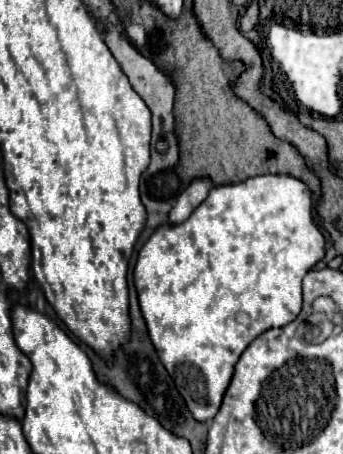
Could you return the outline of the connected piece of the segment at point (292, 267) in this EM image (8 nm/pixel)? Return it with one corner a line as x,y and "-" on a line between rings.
263,174
263,176
247,178
245,182
239,182
239,184
215,186
215,188
211,188
209,196
193,210
193,214
185,222
181,222
181,224
163,224
159,228
155,228
151,238
139,250
137,264
135,264
135,270
133,270
135,288
137,288
137,294
139,294
139,304
141,304
143,318
147,322
151,342
155,344
155,350
157,350
163,366
167,368
169,376
175,380
175,386
179,388
179,394
183,396
187,408
191,408
191,414
197,420
207,422
217,414
217,410
221,406
221,398
223,398
223,394
229,386
229,380
233,376
233,366
239,360
241,352
265,330
281,328
281,326
285,326
285,324
289,324
297,318
297,314
301,312
301,280
309,272
309,268
313,268
323,256
325,256
325,236
321,234
321,230
313,222
311,190
309,190
307,184
303,184
301,180
297,180
293,176
287,176
287,174

